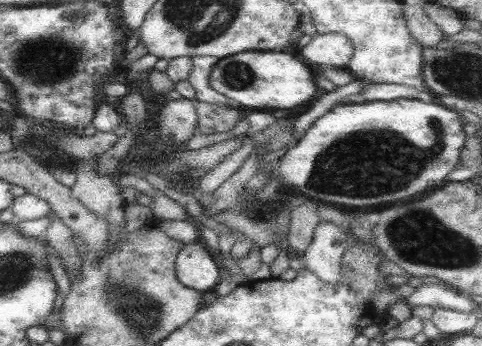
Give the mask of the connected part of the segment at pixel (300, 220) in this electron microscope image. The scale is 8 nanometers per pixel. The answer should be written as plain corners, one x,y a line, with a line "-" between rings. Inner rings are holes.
308,201
293,207
289,212
286,243
288,251
300,257
309,246
313,238
312,232
319,221
316,203

